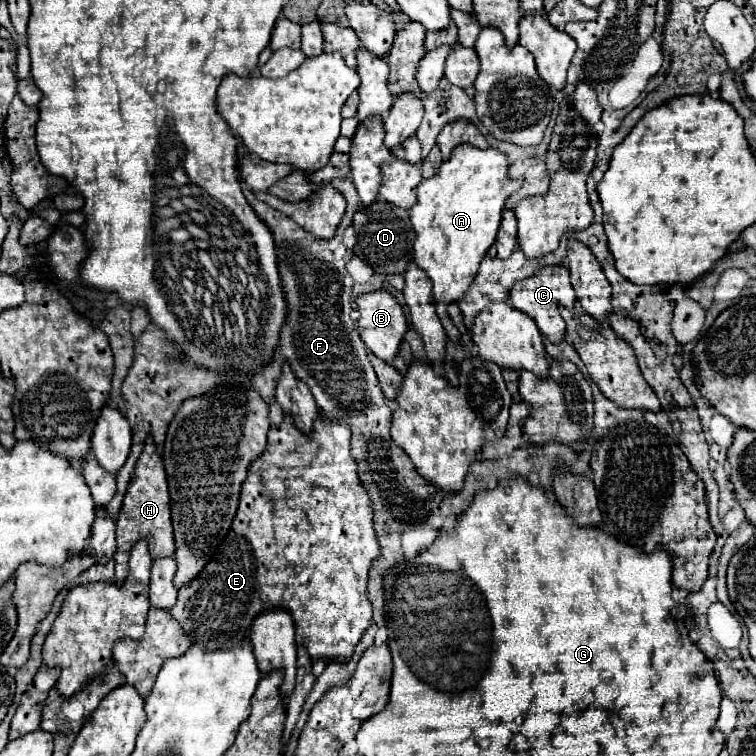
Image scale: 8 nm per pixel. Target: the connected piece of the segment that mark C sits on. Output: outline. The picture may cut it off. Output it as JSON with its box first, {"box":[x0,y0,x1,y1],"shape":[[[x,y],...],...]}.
{"box":[510,265,576,343],"shape":[[[558,265],[550,271],[542,271],[538,275],[532,275],[530,279],[524,279],[518,289],[514,287],[510,291],[510,303],[526,313],[528,317],[532,317],[540,329],[540,333],[550,341],[550,343],[560,343],[564,339],[564,319],[560,315],[560,309],[572,309],[576,303],[576,295],[574,289],[570,285],[570,275],[566,271],[566,267]]]}

